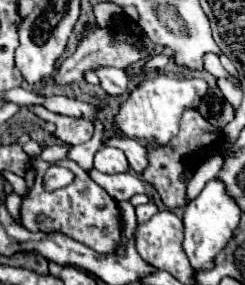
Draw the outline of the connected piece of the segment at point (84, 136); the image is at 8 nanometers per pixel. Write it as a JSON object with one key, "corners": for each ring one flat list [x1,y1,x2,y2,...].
{"corners":[[41,105,28,106,32,112,39,118,56,124,56,136,68,144,84,144,90,136,92,130,88,132,86,128,86,120,84,118,68,118,68,116,60,116,60,114,52,114,49,110]]}

